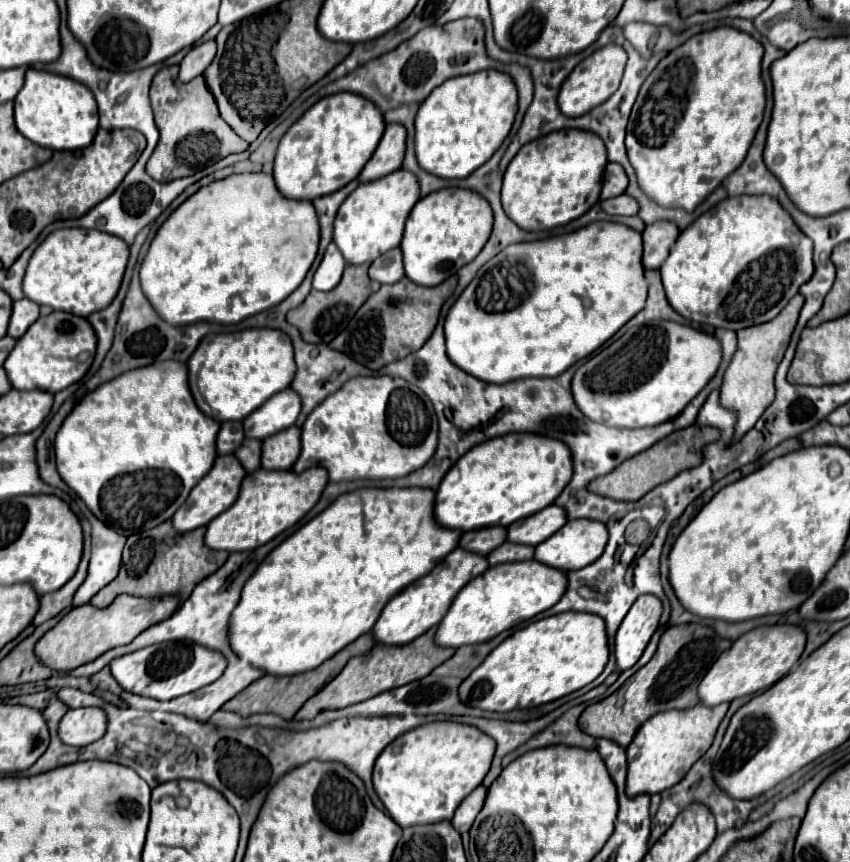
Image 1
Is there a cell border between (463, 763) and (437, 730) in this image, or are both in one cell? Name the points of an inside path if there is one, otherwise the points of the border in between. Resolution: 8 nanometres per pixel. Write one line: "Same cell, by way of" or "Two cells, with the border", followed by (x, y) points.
Same cell, by way of (451, 763)

